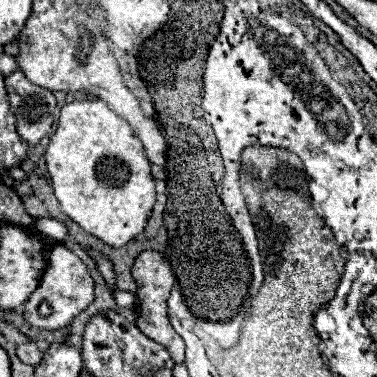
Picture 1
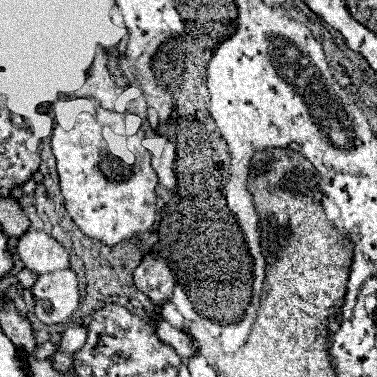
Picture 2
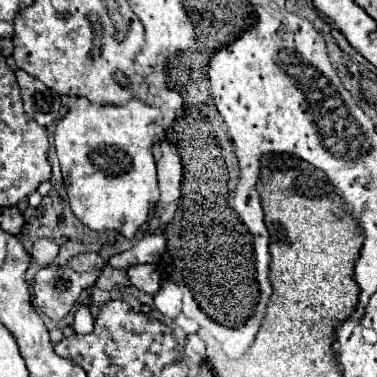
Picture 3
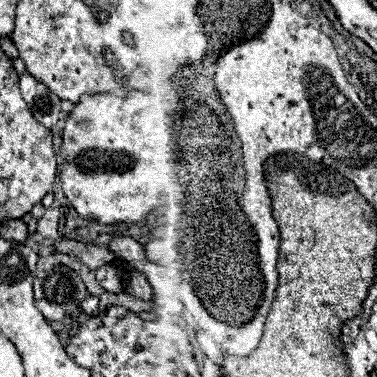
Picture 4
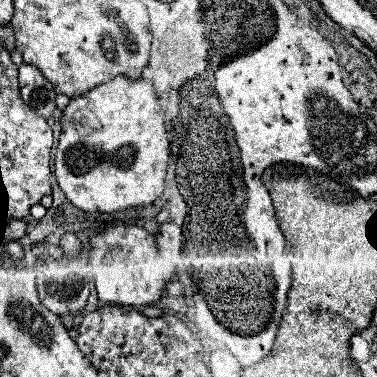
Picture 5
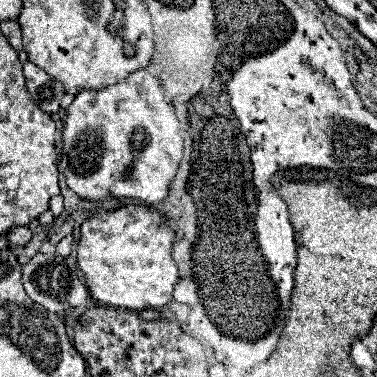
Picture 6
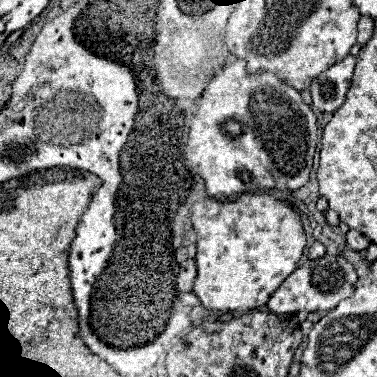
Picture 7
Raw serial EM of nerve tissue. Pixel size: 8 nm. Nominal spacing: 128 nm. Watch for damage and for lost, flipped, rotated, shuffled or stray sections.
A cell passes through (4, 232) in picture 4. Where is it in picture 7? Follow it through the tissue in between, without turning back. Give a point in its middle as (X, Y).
(355, 241)

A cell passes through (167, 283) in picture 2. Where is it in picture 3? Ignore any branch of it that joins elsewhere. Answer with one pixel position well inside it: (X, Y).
(146, 277)

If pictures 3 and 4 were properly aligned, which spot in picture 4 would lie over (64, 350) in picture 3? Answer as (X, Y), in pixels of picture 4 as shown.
(64, 355)

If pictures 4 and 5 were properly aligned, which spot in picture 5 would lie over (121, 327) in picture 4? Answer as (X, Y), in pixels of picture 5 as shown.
(126, 322)

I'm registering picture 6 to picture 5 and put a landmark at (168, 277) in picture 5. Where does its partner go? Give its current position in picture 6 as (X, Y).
(163, 279)

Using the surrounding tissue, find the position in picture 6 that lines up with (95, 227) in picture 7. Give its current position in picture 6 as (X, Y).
(281, 227)

